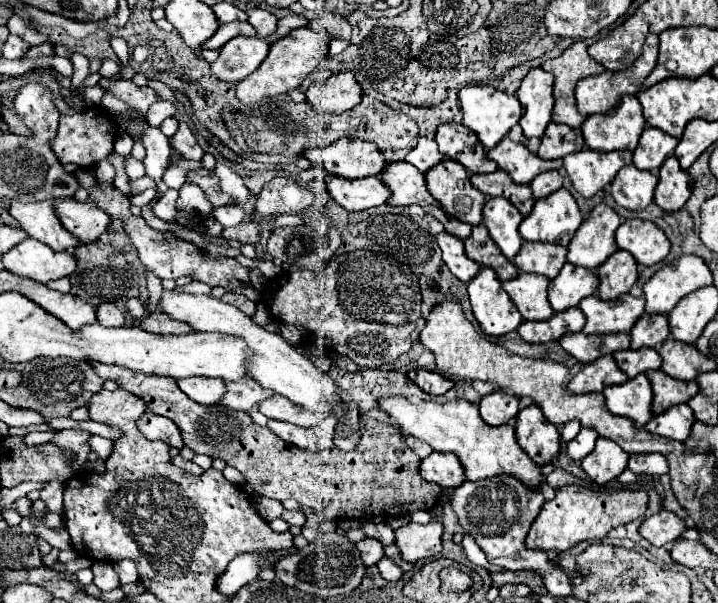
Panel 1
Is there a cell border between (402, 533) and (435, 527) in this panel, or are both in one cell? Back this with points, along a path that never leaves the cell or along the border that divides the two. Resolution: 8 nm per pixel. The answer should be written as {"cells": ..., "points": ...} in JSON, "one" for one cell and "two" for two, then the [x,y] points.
{"cells":"one","points":[[418,532]]}

